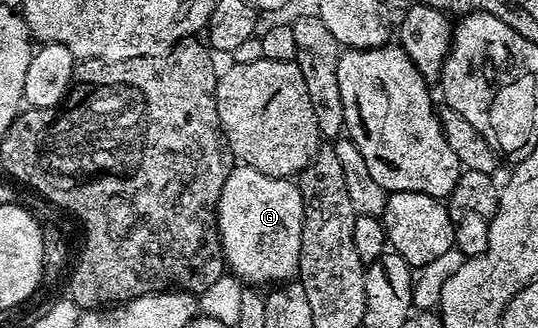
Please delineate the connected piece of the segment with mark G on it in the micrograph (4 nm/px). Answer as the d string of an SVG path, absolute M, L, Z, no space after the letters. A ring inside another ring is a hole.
M235 165L228 173L228 181L224 181L224 187L220 189L216 206L218 239L222 242L222 258L226 261L229 274L246 285L281 285L293 280L300 265L303 221L304 204L297 182L268 177L268 173L260 173L260 169Z

